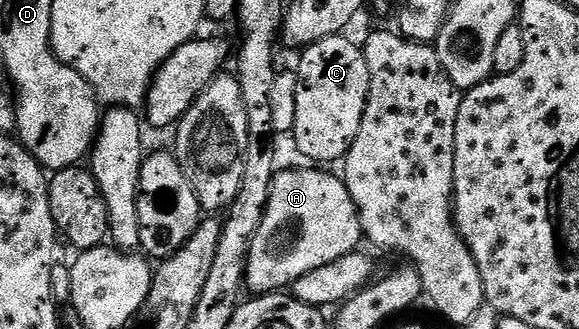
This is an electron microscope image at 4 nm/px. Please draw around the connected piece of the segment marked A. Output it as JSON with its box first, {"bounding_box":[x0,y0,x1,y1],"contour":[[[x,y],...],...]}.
{"bounding_box":[246,168,361,295],"contour":[[[281,168],[272,181],[264,218],[248,248],[246,285],[253,289],[253,294],[263,295],[287,290],[298,279],[302,279],[302,275],[318,271],[318,267],[326,267],[326,263],[334,263],[334,259],[345,257],[347,253],[355,253],[361,248],[360,215],[343,180],[337,174],[335,177],[332,173],[323,173],[320,170],[323,168],[308,168],[312,169]]]}

